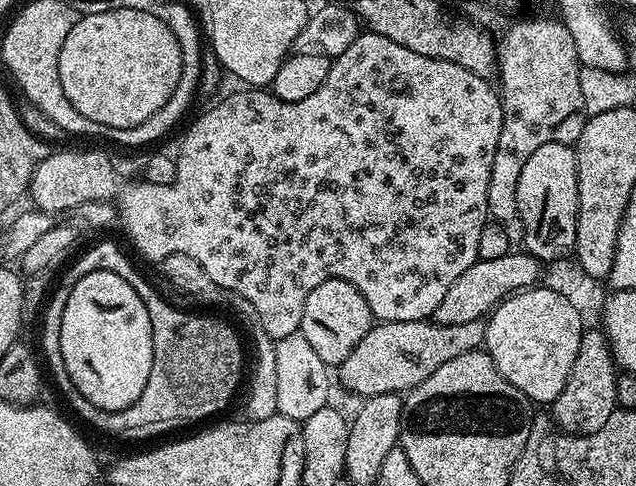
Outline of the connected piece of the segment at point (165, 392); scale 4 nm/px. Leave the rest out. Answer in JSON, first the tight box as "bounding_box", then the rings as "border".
{"bounding_box":[68,270,244,434],"border":[[[138,270],[125,271],[128,284],[132,284],[132,288],[136,288],[136,296],[140,296],[140,300],[144,300],[144,308],[148,308],[148,320],[152,324],[152,372],[148,372],[148,384],[144,384],[144,392],[140,392],[140,400],[136,400],[136,404],[132,404],[123,410],[96,410],[91,407],[88,400],[84,400],[84,396],[80,396],[80,392],[75,390],[70,399],[68,406],[71,406],[84,421],[90,426],[95,426],[98,430],[103,430],[106,434],[126,434],[129,430],[146,430],[149,426],[162,426],[165,422],[198,422],[201,418],[210,418],[213,414],[218,414],[230,401],[234,398],[234,393],[238,390],[238,385],[243,385],[244,370],[242,374],[242,342],[238,339],[238,334],[225,322],[222,318],[213,318],[210,314],[189,314],[186,310],[181,310],[178,306],[173,306],[170,302],[165,302],[160,295],[154,291],[154,286],[141,274]]]}

